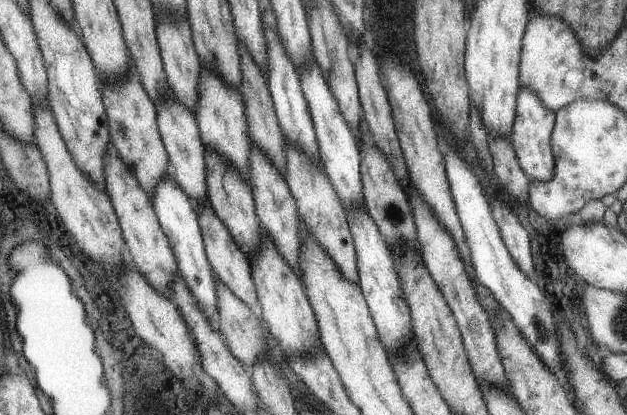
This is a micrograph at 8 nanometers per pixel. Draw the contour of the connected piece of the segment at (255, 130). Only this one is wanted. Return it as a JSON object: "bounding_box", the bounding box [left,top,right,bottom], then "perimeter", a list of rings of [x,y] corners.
{"bounding_box":[238,41,286,175],"perimeter":[[[239,41],[238,49],[240,49],[240,73],[242,73],[241,87],[239,91],[245,102],[245,116],[249,120],[249,134],[252,136],[253,145],[260,147],[266,153],[266,156],[277,165],[282,175],[286,174],[286,151],[284,151],[284,132],[278,123],[275,112],[273,97],[269,92],[266,76],[260,71],[260,67],[256,65],[256,61],[252,59],[249,49],[246,45]]]}

